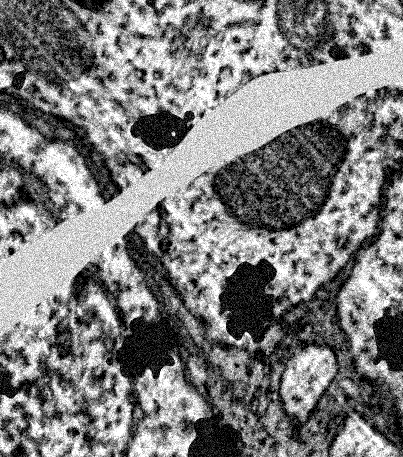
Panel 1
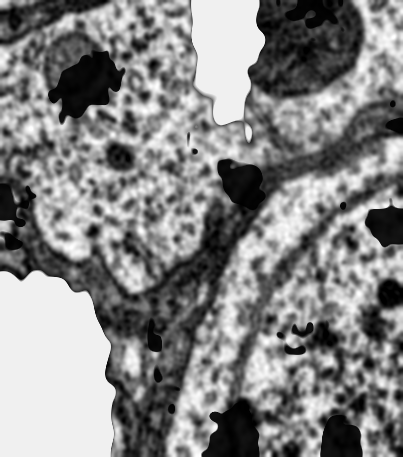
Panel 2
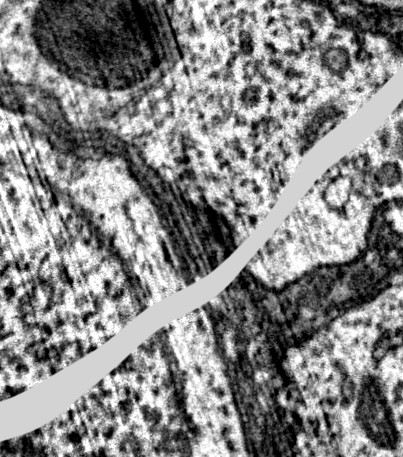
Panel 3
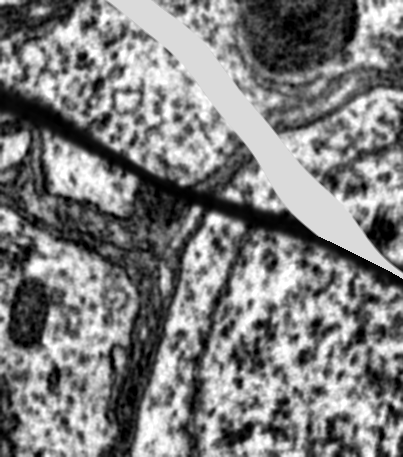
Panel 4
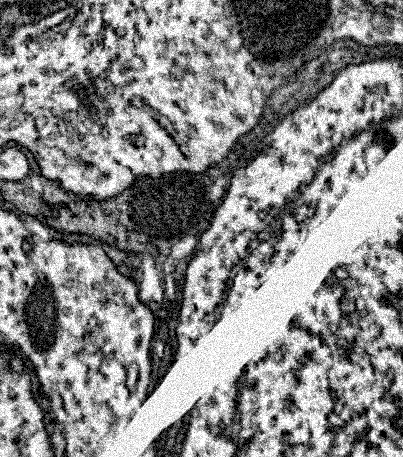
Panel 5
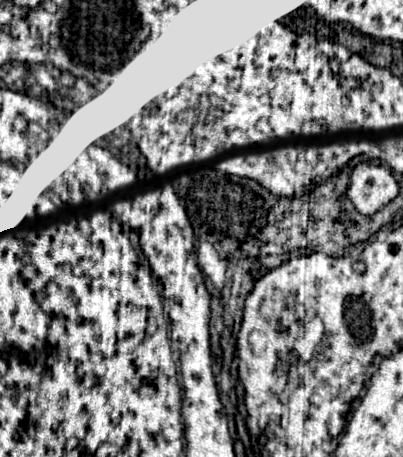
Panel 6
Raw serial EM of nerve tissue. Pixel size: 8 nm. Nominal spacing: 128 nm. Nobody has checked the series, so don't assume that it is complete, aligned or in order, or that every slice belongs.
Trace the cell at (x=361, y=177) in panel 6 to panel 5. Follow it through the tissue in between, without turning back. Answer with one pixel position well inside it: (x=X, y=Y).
(x=10, y=165)

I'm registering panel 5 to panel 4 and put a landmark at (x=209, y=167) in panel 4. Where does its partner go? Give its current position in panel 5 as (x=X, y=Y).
(x=229, y=153)

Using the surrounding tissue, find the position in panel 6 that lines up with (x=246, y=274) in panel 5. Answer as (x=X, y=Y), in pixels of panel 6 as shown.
(x=145, y=292)

